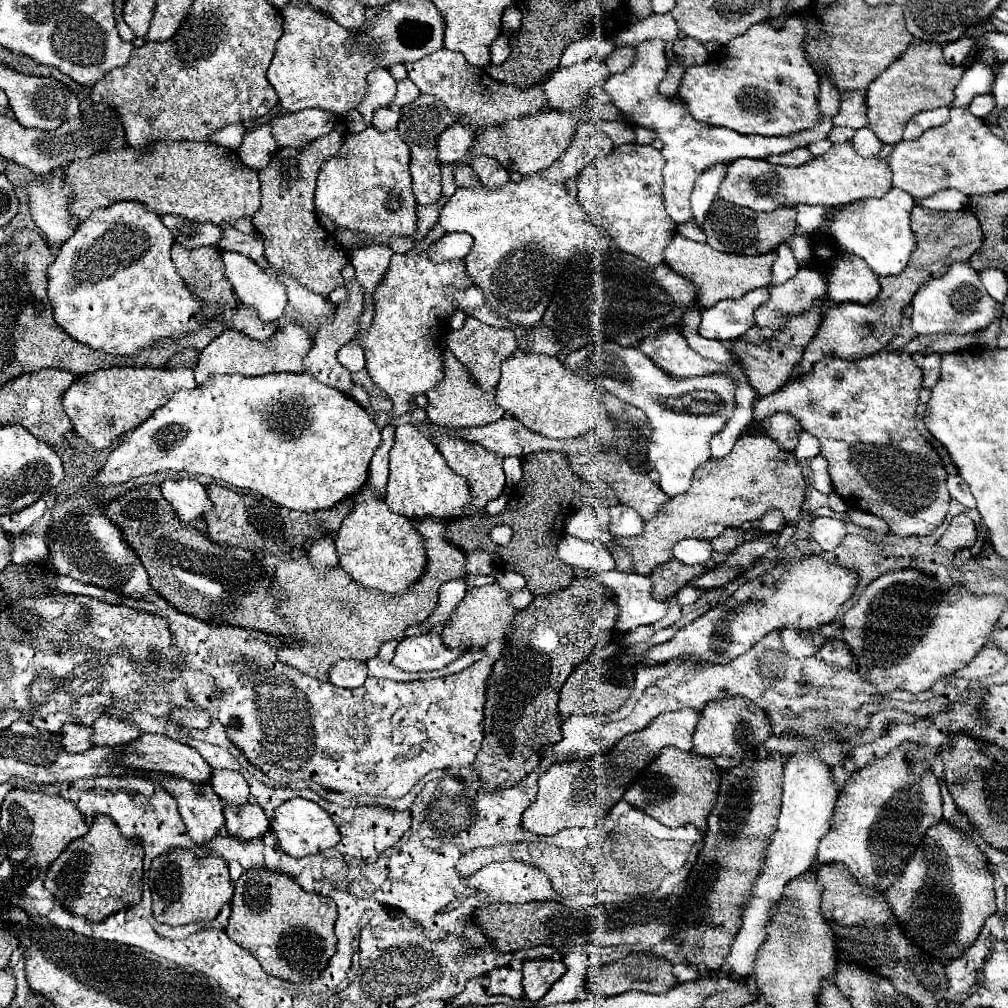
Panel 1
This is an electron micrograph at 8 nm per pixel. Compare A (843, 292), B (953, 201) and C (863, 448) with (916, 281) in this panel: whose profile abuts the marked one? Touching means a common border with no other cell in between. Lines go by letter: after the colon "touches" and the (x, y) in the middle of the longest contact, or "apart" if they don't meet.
A: touches (859, 302)
B: touches (940, 210)
C: touches (840, 358)

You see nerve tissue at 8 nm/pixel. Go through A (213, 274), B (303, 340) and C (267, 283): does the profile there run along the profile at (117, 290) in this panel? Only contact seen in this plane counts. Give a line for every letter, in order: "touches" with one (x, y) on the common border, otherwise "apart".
A: touches (194, 291)
B: touches (249, 336)
C: touches (256, 311)

